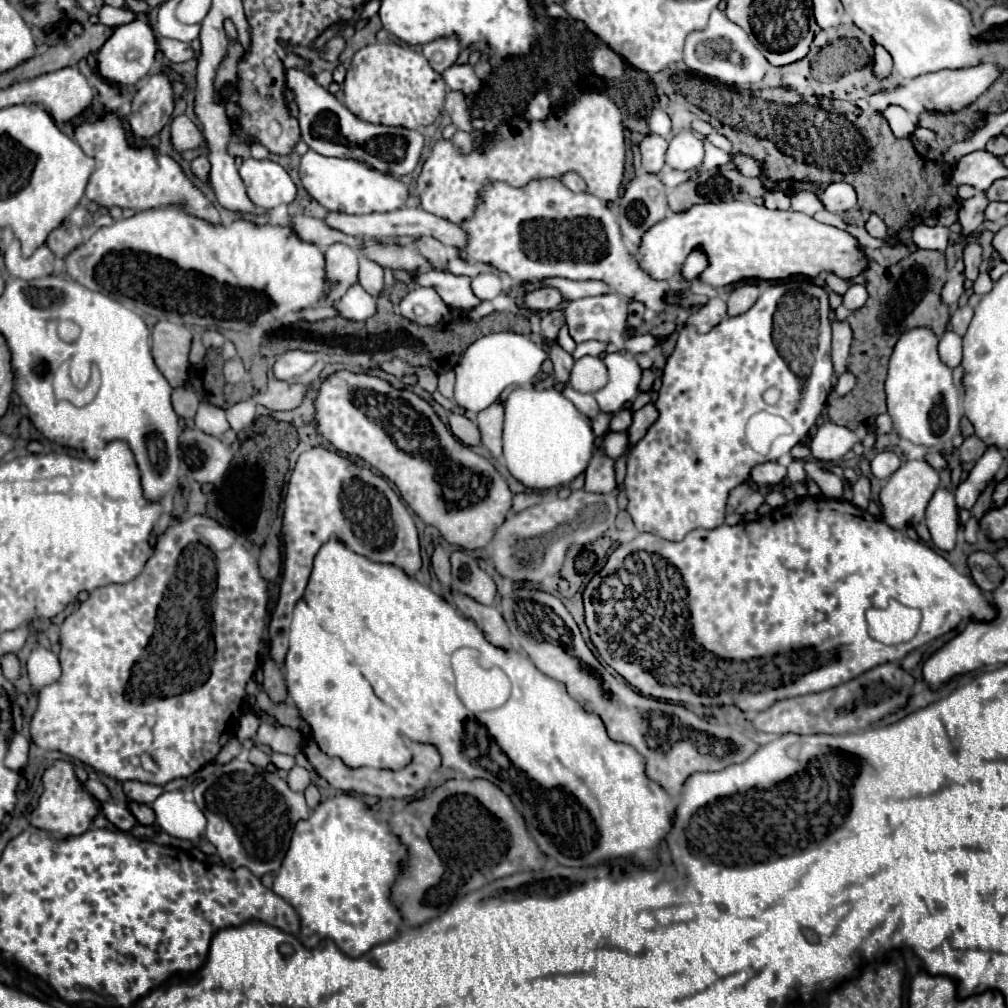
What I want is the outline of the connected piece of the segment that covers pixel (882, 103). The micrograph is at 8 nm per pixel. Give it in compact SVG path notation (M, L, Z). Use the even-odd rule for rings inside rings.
M980 63L976 67L956 69L956 71L942 69L942 71L936 71L936 73L920 75L912 81L904 81L896 89L884 89L884 91L878 91L878 93L870 95L870 109L876 111L876 113L884 113L886 107L900 105L916 117L920 117L924 111L956 113L956 111L968 107L970 103L974 103L996 81L996 77L998 77L998 67L994 67L990 63Z

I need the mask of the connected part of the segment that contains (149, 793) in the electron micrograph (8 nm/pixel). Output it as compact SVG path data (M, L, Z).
M126 781L124 783L124 793L138 803L150 805L164 789L158 785L150 785L150 783L140 783L140 781Z

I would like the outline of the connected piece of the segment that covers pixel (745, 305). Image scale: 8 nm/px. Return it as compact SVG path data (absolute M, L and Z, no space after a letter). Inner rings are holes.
M744 281L744 283L736 285L734 291L730 291L730 295L728 295L728 315L734 317L734 315L748 311L756 303L758 295L760 295L760 291L758 291L756 283Z

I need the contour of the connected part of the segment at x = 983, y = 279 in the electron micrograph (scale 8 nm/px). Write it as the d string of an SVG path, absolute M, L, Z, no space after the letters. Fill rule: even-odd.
M982 271L982 273L978 275L978 279L974 281L974 293L976 293L976 295L986 295L986 293L992 291L992 287L994 287L994 283L992 283L988 271Z

